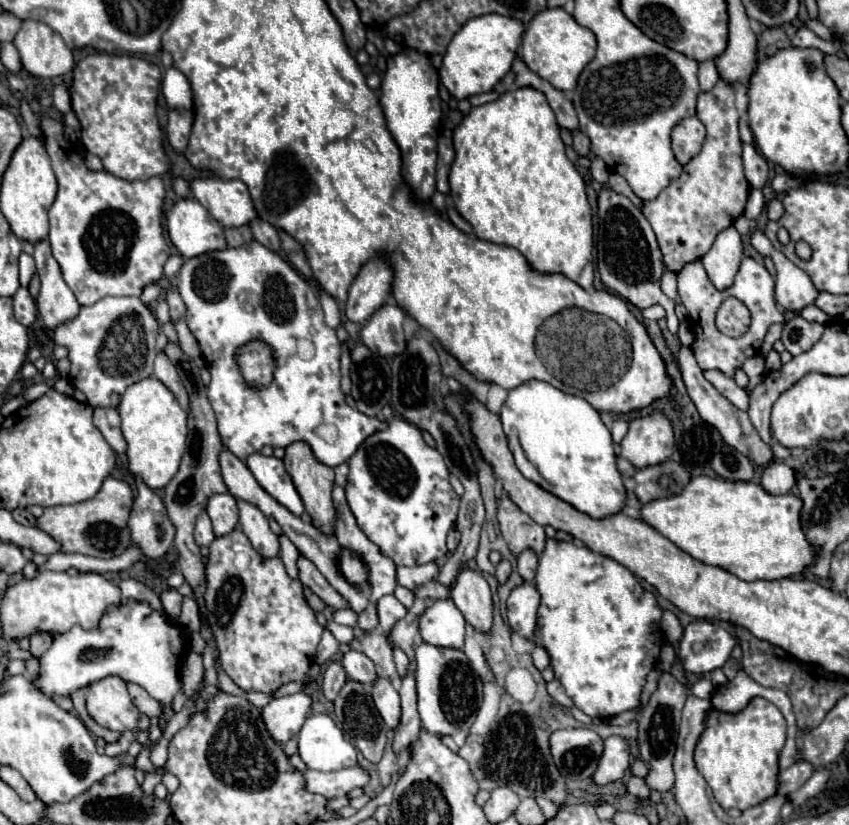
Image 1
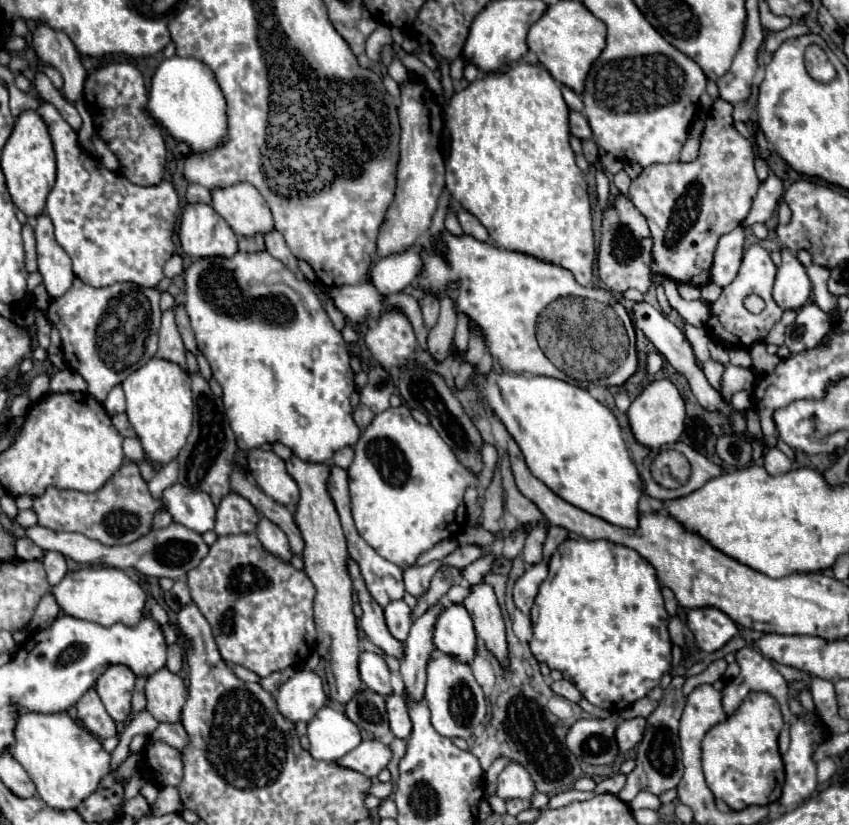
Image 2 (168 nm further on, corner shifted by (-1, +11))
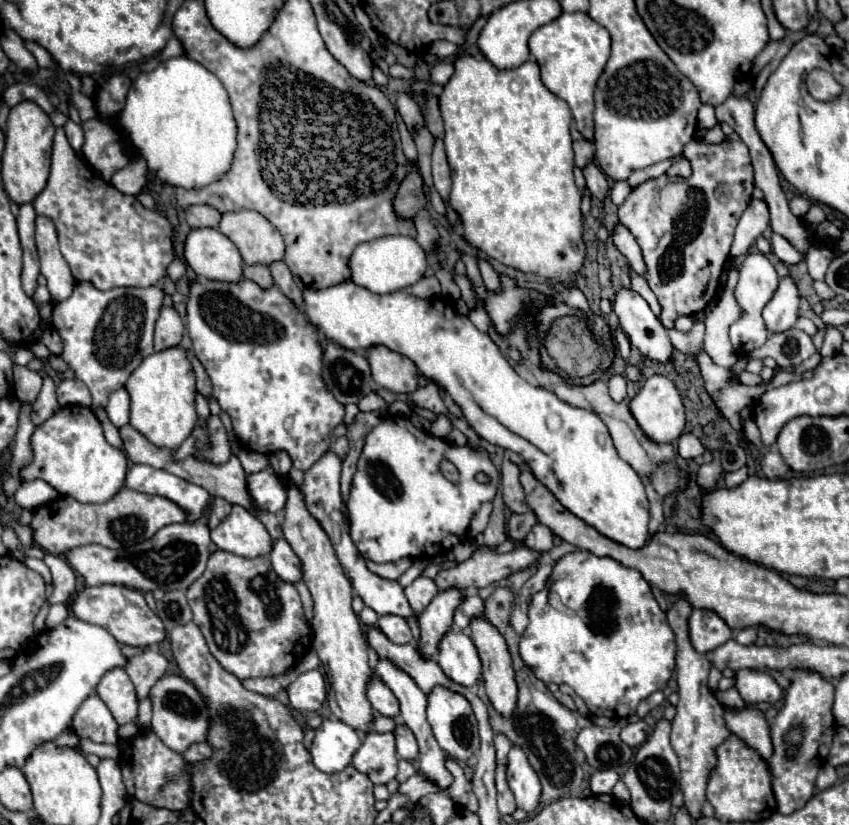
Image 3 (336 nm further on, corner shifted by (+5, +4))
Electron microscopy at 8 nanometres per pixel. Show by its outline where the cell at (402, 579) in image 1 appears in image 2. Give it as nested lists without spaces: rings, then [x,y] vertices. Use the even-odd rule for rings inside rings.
[[[432,561],[428,565],[422,567],[408,567],[404,571],[404,583],[406,583],[406,591],[414,597],[422,597],[426,595],[432,577],[436,575],[436,571],[442,567],[440,561]]]

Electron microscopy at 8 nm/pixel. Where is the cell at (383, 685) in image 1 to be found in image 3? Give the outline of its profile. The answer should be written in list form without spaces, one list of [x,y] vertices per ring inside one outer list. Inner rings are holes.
[[[398,724],[396,730],[394,730],[394,736],[396,736],[398,756],[404,758],[404,760],[416,760],[416,756],[418,756],[418,744],[416,744],[416,738],[410,732],[410,728],[406,724]]]

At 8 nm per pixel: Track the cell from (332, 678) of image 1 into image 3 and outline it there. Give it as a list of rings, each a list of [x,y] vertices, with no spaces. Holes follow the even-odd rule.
[[[288,482],[288,502],[284,512],[284,538],[302,562],[302,580],[314,600],[314,618],[310,622],[312,645],[325,665],[328,705],[339,720],[356,730],[368,732],[374,716],[372,706],[366,698],[366,682],[370,680],[372,672],[368,668],[368,644],[362,634],[360,620],[350,606],[352,584],[336,558],[328,534],[324,532],[324,528],[320,528],[320,522],[308,512],[304,504],[304,494],[300,492],[300,486],[296,482]]]

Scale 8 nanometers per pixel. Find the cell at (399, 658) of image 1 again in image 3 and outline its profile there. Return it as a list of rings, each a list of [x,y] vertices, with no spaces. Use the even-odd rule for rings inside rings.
[[[386,614],[386,616],[380,616],[378,620],[378,628],[394,642],[394,644],[412,644],[412,632],[406,624],[406,620],[402,616],[392,616],[392,614]]]

